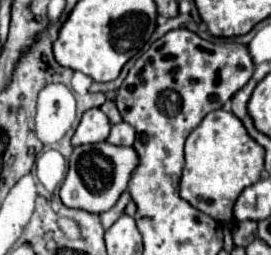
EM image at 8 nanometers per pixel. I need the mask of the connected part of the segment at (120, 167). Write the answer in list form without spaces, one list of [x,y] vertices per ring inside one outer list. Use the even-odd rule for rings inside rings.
[[[108,140],[76,146],[68,160],[68,174],[62,182],[60,198],[70,208],[82,208],[86,212],[102,214],[110,210],[120,198],[120,194],[128,188],[128,182],[136,166],[138,154],[132,146],[114,146]]]

